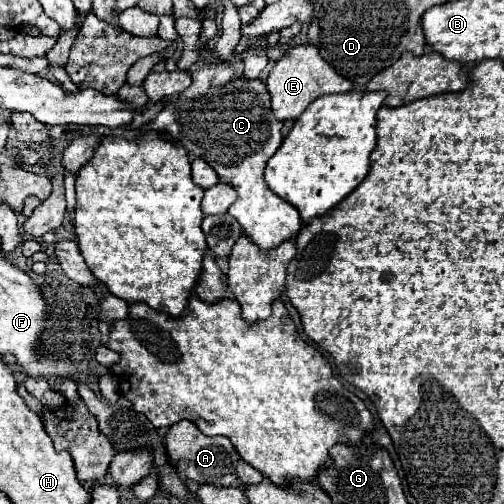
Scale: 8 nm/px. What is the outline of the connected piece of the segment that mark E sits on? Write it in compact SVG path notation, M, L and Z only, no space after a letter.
M310 44L288 48L286 54L270 70L266 86L268 86L268 94L272 102L272 114L280 122L298 120L298 116L308 108L308 104L312 104L320 96L342 94L352 90L352 82L336 74L334 68L328 62L324 62L324 58L318 54L316 46L310 46Z

